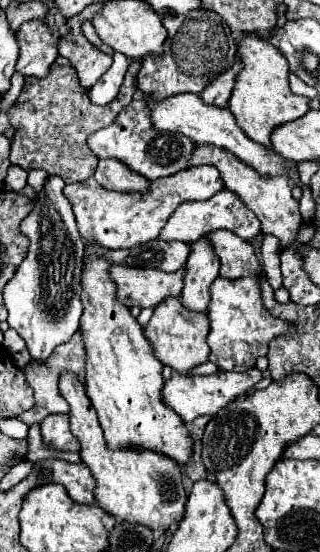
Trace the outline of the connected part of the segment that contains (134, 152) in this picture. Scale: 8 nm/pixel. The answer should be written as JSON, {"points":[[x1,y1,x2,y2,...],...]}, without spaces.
{"points":[[135,98,127,108,123,108,111,126,97,130,89,136,89,148,97,158,117,158,133,172,145,176,147,180,157,180,173,176,189,168,189,158,195,150,195,142,179,132,159,132,151,124,151,110,143,98]]}

